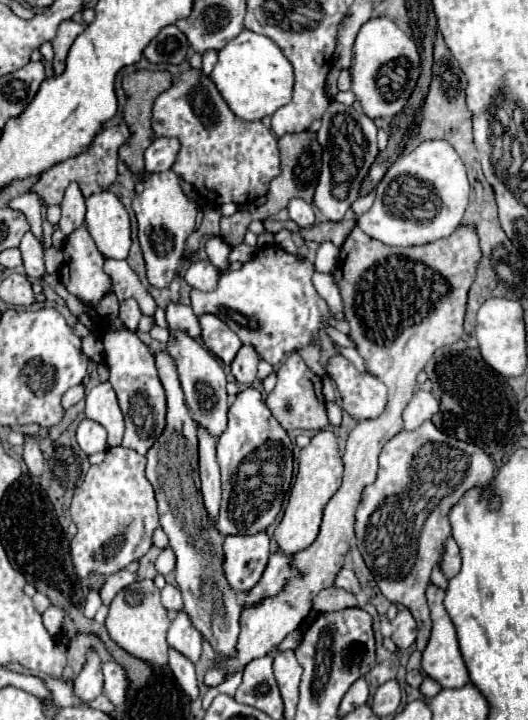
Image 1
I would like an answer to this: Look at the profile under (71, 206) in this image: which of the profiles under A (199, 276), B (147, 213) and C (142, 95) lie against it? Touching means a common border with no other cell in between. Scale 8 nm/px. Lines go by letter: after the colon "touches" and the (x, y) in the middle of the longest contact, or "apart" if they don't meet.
A: apart
B: apart
C: apart

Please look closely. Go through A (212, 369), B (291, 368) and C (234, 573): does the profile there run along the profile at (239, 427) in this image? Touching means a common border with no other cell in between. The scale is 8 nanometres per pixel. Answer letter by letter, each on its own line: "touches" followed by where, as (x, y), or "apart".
A: touches (227, 421)
B: touches (274, 417)
C: touches (244, 534)

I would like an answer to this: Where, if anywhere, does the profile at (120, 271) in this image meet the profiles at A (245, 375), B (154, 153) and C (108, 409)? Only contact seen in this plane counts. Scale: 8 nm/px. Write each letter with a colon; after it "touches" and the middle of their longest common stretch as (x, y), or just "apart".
A: apart
B: apart
C: apart

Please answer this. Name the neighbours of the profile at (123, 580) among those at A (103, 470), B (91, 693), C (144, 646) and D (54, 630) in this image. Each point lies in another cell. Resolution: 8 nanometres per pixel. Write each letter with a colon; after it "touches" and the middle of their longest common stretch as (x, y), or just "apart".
A: touches (117, 572)
B: apart
C: touches (120, 590)
D: apart

